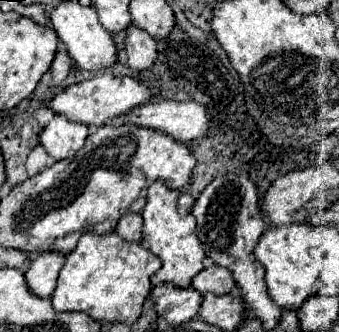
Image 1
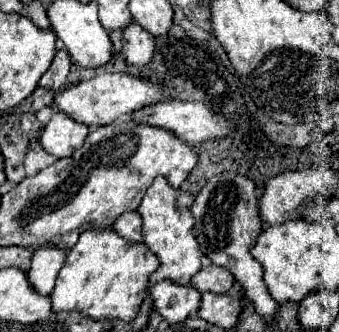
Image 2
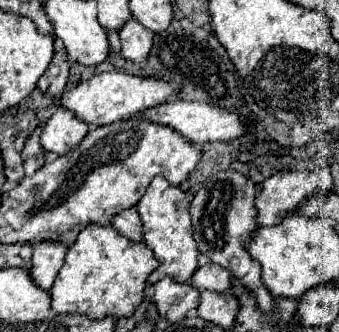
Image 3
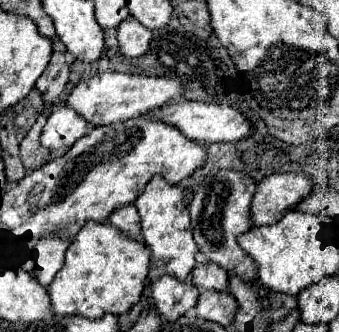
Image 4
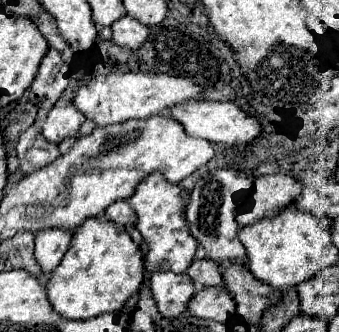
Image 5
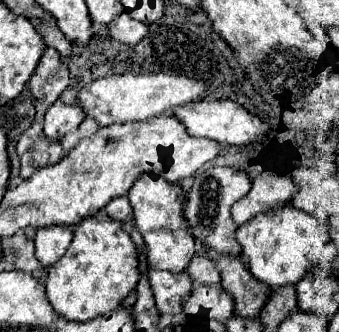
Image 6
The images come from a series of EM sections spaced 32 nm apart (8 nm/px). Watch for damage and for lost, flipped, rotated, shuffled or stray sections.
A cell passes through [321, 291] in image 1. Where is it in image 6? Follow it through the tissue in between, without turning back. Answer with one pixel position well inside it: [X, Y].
[280, 249]

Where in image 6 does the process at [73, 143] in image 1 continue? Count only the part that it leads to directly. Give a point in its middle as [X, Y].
[61, 119]

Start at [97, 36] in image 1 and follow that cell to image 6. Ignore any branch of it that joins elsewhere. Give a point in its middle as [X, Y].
[68, 7]

